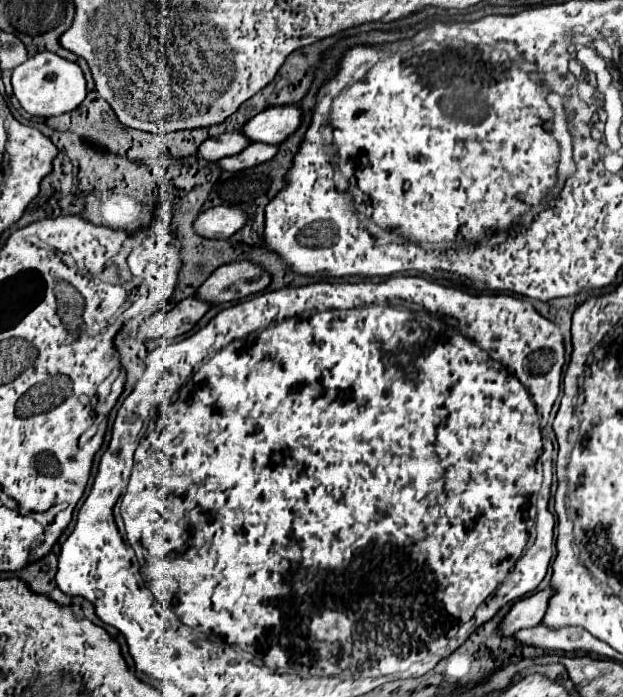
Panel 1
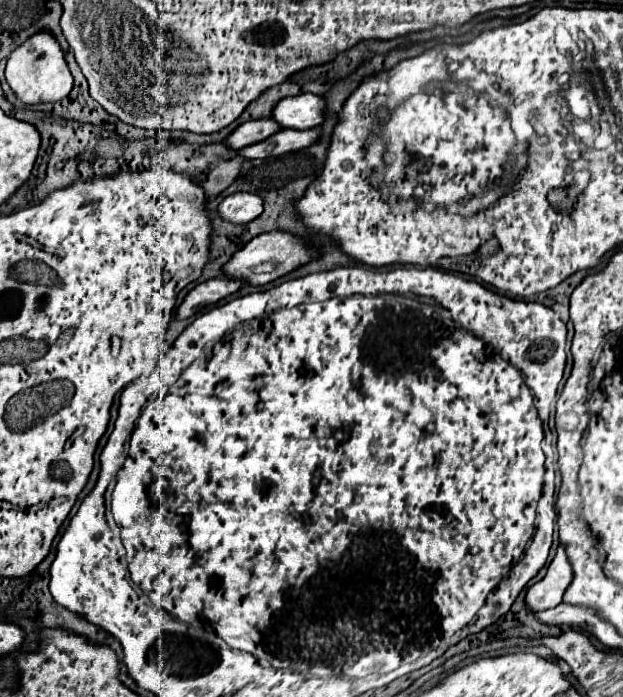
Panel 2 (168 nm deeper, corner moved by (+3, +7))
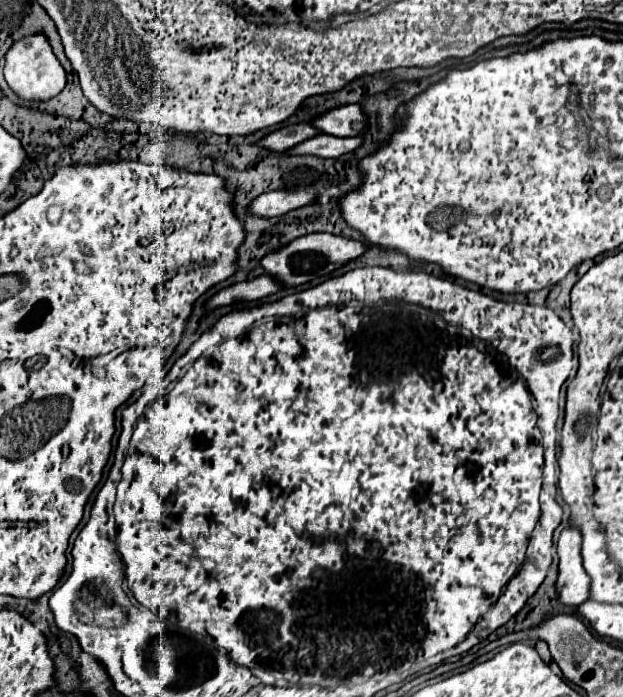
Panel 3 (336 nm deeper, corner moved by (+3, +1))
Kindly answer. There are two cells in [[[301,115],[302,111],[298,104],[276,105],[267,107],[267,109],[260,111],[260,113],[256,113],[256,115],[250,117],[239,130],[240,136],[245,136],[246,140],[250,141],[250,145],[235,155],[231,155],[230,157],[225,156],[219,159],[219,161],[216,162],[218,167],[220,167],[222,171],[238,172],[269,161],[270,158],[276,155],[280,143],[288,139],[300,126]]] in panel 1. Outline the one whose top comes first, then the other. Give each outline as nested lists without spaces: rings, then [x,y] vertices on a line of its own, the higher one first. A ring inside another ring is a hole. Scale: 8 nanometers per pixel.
[[[298,104],[267,107],[241,126],[240,136],[250,143],[279,146],[300,126],[301,115]]]
[[[250,143],[243,151],[222,157],[217,161],[218,167],[222,171],[238,172],[244,169],[250,169],[254,165],[260,165],[262,162],[269,161],[278,151],[277,145],[267,145],[262,143]]]

